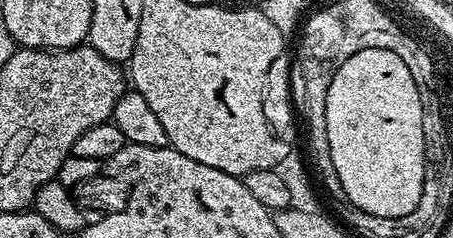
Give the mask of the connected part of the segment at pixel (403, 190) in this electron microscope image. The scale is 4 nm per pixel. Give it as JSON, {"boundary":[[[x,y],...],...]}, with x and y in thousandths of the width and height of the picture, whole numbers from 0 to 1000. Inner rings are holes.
{"boundary":[[[797,218],[797,235],[779,235],[753,303],[744,303],[744,336],[735,336],[735,387],[726,387],[726,626],[731,681],[740,697],[740,731],[748,731],[748,765],[759,836],[773,861],[797,874],[819,903],[898,908],[916,882],[925,849],[936,773],[938,630],[936,571],[929,559],[929,454],[921,454],[921,387],[912,387],[916,340],[903,336],[898,286],[885,286],[885,252],[876,235],[859,235],[859,218]]]}

